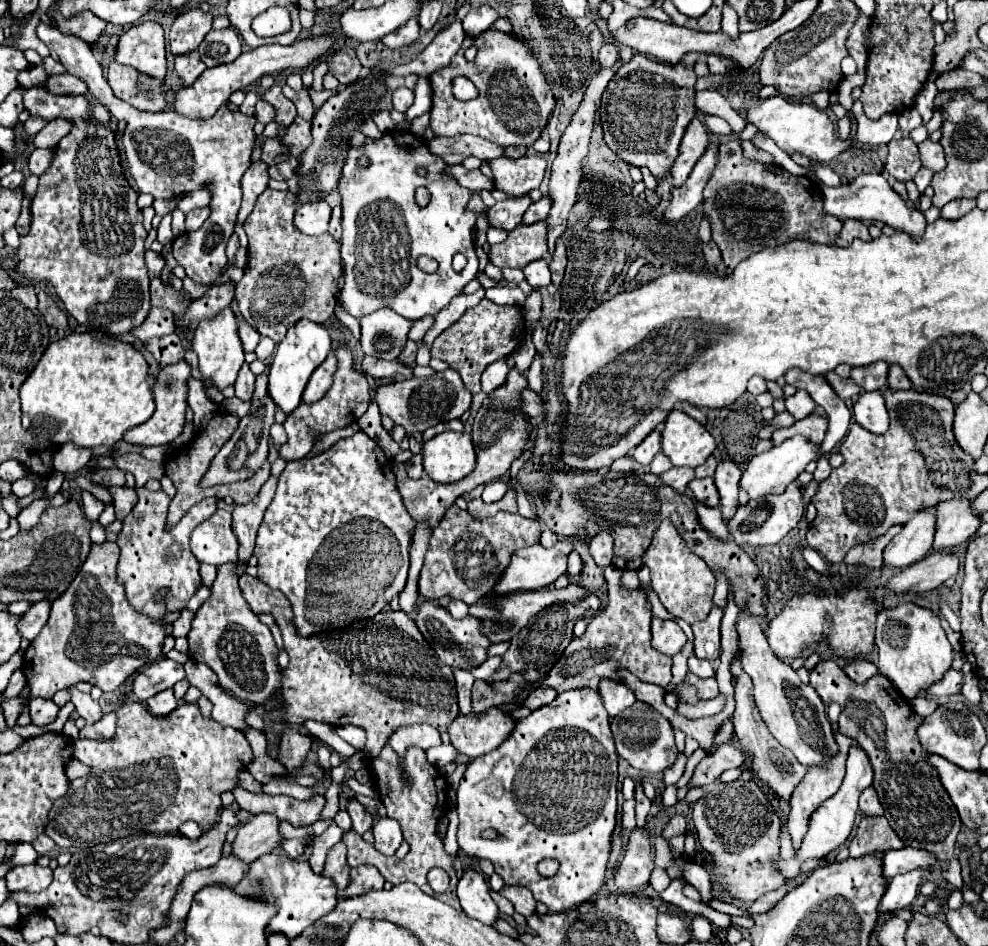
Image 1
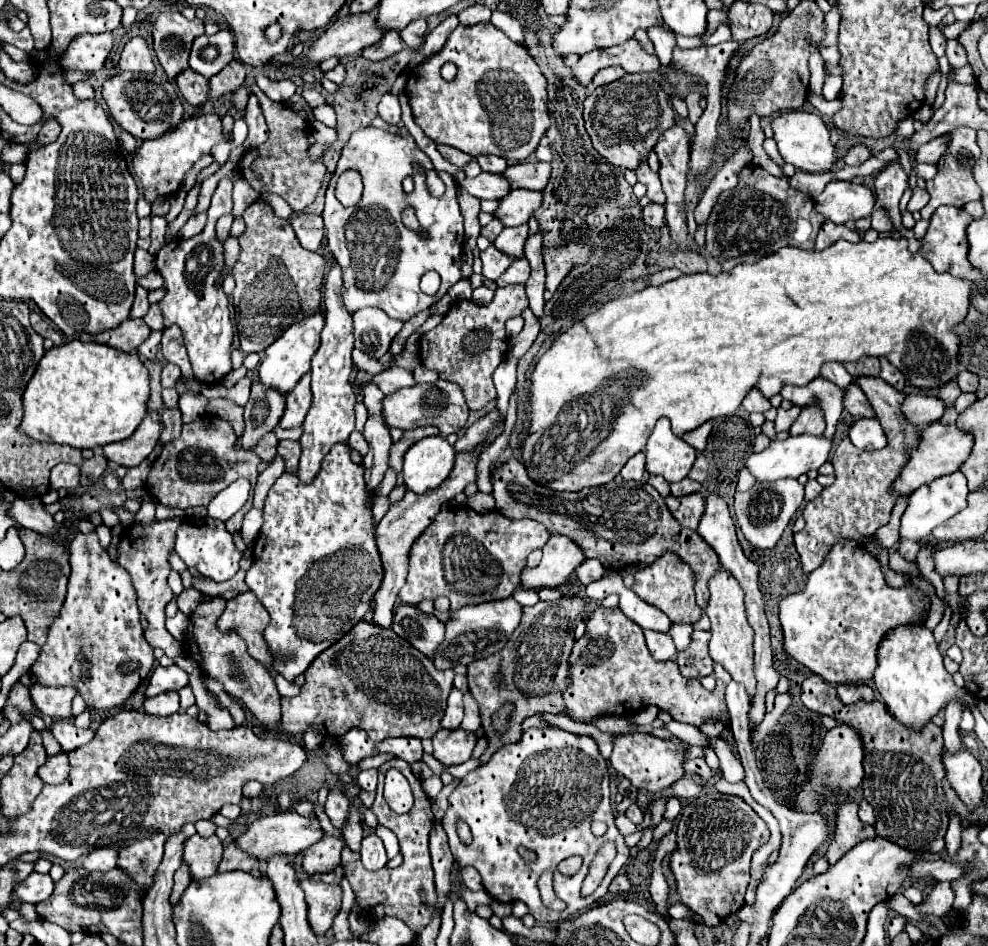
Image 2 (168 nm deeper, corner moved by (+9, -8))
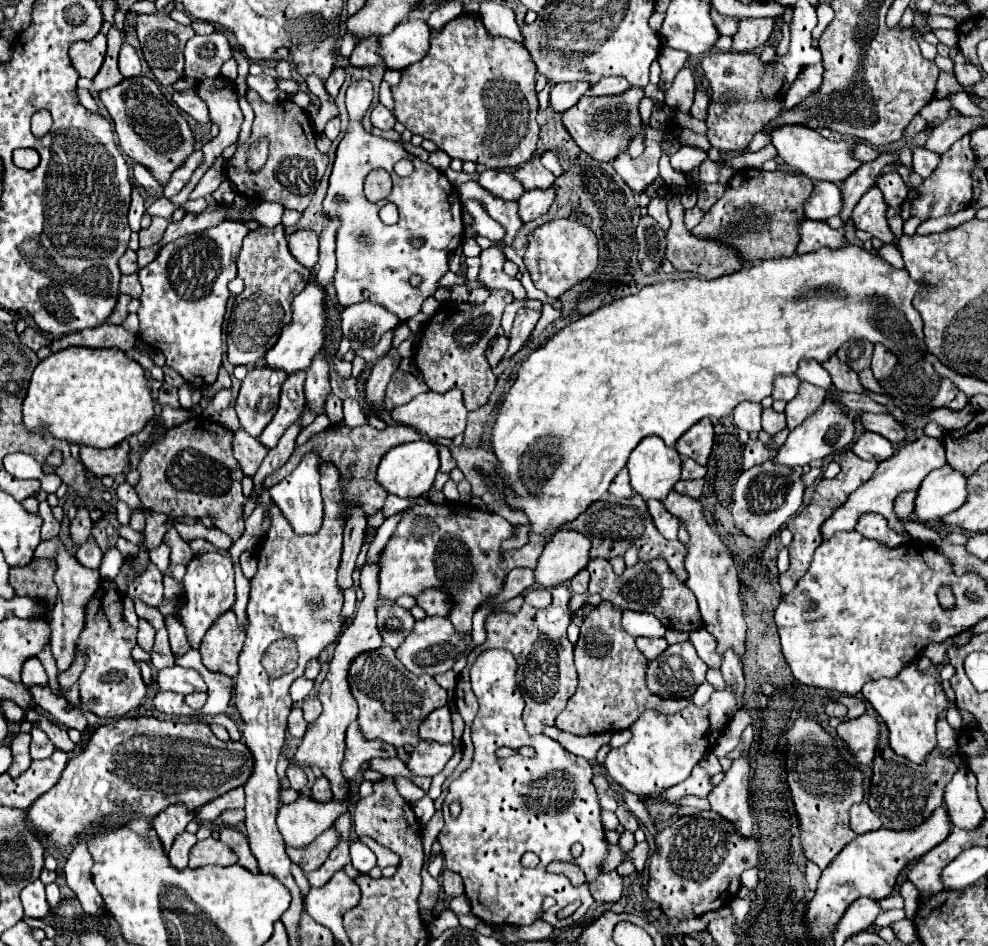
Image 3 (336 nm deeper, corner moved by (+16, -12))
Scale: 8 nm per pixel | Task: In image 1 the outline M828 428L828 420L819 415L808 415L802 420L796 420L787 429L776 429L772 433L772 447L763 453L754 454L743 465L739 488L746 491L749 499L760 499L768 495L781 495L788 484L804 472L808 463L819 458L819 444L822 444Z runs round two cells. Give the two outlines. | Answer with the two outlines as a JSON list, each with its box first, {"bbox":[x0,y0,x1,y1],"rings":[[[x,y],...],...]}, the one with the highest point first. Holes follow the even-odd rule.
[{"bbox":[771,414,827,446],"rings":[[[811,414],[802,420],[796,420],[794,425],[787,427],[787,429],[776,429],[772,433],[771,443],[772,446],[778,446],[784,440],[801,435],[805,439],[811,440],[814,444],[822,444],[827,428],[827,419]]]},{"bbox":[739,435,819,499],"rings":[[[801,435],[784,440],[780,445],[772,446],[766,452],[754,454],[743,465],[739,488],[746,491],[749,499],[760,499],[768,495],[781,495],[785,487],[795,482],[795,479],[805,471],[806,465],[817,460],[817,458],[819,458],[819,444],[814,444]]]}]

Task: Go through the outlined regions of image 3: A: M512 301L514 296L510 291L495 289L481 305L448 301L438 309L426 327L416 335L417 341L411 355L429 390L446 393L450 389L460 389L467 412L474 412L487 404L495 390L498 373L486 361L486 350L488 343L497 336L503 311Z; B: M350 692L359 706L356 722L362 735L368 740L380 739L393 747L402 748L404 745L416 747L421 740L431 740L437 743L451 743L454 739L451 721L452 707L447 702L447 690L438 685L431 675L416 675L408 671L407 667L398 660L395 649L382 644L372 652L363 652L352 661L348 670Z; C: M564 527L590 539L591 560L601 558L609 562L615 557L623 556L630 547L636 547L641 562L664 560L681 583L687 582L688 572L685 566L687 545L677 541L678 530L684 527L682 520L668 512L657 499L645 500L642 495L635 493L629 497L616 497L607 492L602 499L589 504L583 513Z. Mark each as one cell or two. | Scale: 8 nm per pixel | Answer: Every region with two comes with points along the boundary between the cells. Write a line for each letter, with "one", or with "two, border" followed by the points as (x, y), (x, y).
A: one
B: two, border (447, 705), (436, 708), (419, 725), (418, 736), (421, 739)
C: two, border (647, 500), (646, 504), (649, 515), (655, 527), (666, 538), (676, 540)

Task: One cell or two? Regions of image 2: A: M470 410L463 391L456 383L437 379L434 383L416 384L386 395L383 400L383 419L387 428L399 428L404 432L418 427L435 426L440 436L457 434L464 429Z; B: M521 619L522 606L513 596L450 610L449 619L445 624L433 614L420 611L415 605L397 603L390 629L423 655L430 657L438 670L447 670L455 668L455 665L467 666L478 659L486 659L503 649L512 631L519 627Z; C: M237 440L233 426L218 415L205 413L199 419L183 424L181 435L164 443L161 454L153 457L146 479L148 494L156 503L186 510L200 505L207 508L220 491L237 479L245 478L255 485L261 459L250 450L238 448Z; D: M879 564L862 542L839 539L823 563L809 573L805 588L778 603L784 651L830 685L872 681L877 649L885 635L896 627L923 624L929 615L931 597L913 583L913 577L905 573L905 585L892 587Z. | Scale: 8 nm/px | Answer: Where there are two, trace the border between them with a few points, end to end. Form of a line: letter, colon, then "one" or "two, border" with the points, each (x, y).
A: one
B: two, border (444, 624), (442, 641), (431, 657)
C: one
D: one

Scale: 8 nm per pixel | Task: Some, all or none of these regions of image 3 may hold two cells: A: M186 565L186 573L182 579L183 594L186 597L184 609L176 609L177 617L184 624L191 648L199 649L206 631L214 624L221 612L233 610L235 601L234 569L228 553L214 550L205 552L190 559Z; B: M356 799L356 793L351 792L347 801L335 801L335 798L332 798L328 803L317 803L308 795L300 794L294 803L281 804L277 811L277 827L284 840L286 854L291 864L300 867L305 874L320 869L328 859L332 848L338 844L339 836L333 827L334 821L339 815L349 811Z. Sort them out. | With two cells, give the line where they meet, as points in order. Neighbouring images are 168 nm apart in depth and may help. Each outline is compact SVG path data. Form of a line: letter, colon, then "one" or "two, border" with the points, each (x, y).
A: one
B: two, border (332, 827), (330, 826), (321, 832), (305, 846), (286, 846)

